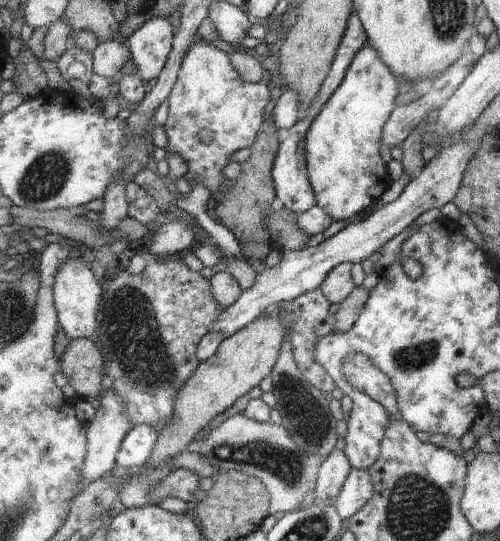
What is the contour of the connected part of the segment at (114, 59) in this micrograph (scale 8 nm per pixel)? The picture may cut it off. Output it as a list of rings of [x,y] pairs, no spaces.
[[[112,40],[101,43],[93,56],[96,73],[111,80],[117,80],[118,75],[126,69],[129,59],[132,58],[132,51],[130,45]]]

